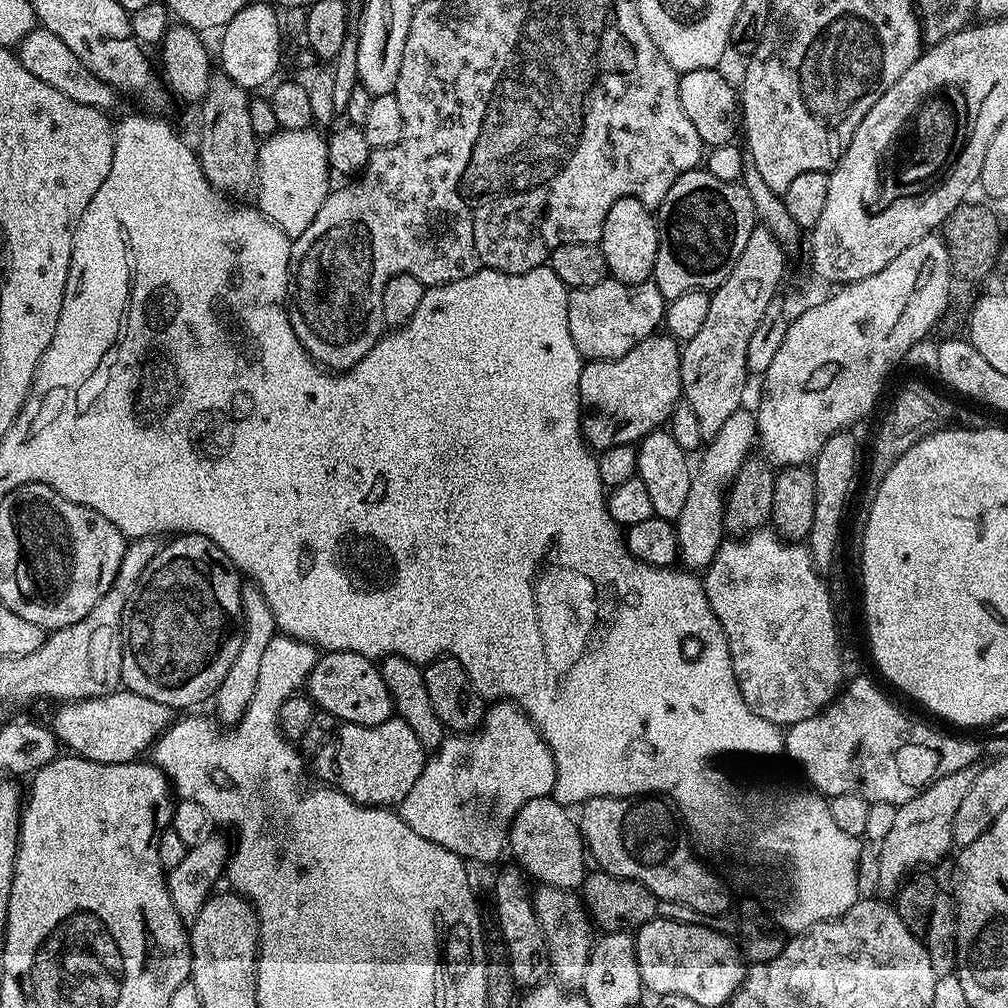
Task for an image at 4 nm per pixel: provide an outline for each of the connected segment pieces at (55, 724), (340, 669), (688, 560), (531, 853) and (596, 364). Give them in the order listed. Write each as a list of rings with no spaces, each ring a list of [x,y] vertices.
[[[117,690],[89,700],[70,700],[59,705],[60,708],[52,716],[50,729],[57,741],[64,744],[69,753],[82,757],[83,760],[99,764],[130,764],[141,759],[142,752],[147,753],[162,733],[174,723],[174,709],[162,702],[154,702],[154,698],[142,698],[142,694],[134,694],[127,690]]]
[[[324,652],[317,655],[316,664],[306,681],[306,692],[317,709],[329,712],[337,721],[346,724],[378,726],[394,716],[390,690],[386,690],[386,682],[379,667],[369,657],[357,652]]]
[[[742,406],[734,414],[730,414],[730,418],[726,418],[724,425],[719,428],[718,434],[714,434],[714,438],[703,445],[699,453],[700,465],[695,465],[692,473],[690,494],[686,498],[686,503],[682,505],[682,514],[678,514],[678,518],[674,521],[680,551],[678,560],[685,569],[707,569],[712,559],[716,557],[716,551],[726,536],[724,531],[726,493],[742,462],[746,462],[746,458],[753,455],[757,440],[756,413],[752,410],[747,412],[747,407]]]
[[[551,796],[534,798],[527,800],[522,810],[518,810],[508,828],[508,848],[516,855],[515,863],[531,879],[533,876],[537,885],[549,884],[555,888],[576,890],[584,883],[586,873],[582,856],[586,847],[577,821],[572,821],[568,812],[571,811]]]
[[[667,334],[647,336],[634,350],[622,354],[620,360],[590,360],[580,370],[580,429],[588,447],[597,453],[610,446],[635,445],[651,432],[667,425],[676,405],[681,403],[680,391],[681,345]]]

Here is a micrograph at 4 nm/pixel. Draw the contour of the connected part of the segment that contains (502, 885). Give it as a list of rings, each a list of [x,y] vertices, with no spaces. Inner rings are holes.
[[[519,867],[504,868],[496,876],[496,916],[506,950],[510,958],[510,974],[514,974],[517,989],[527,990],[549,979],[550,965],[546,950],[546,936],[538,926],[536,911],[532,905],[532,892],[524,885],[526,876]]]

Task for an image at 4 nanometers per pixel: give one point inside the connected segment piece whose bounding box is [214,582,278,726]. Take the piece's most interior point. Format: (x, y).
(236, 691)

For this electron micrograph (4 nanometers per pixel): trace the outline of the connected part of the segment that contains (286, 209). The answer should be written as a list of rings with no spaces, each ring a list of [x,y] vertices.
[[[315,127],[278,130],[273,136],[263,137],[256,149],[255,207],[290,238],[300,236],[314,222],[314,214],[322,210],[322,202],[326,202],[330,191],[328,141],[316,131]]]

